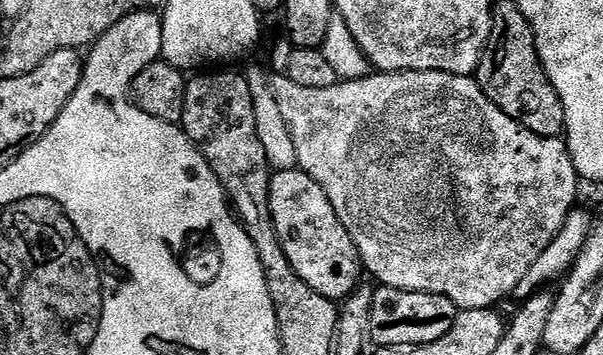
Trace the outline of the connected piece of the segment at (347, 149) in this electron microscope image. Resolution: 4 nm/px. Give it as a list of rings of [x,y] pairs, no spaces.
[[[374,71],[355,81],[339,80],[332,87],[300,87],[292,83],[288,75],[278,75],[273,78],[272,88],[280,107],[280,115],[290,127],[292,143],[298,156],[297,168],[312,175],[312,179],[324,187],[324,195],[328,195],[340,223],[344,223],[348,235],[352,235],[356,243],[365,272],[369,276],[371,273],[378,285],[444,295],[452,299],[459,310],[494,309],[506,296],[509,298],[514,294],[520,279],[532,271],[532,263],[544,255],[576,207],[577,201],[574,200],[578,197],[580,178],[565,140],[536,135],[528,131],[528,127],[516,123],[516,119],[504,115],[504,111],[500,111],[500,107],[496,107],[496,103],[484,95],[473,76],[461,77],[440,71]]]

